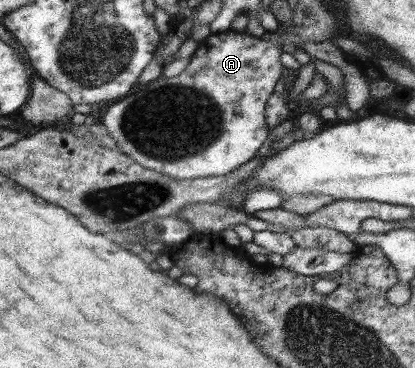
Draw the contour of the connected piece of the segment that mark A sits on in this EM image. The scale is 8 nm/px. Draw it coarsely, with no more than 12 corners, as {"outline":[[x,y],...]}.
{"outline":[[229,29],[115,101],[121,152],[225,176],[269,136],[279,42]]}

